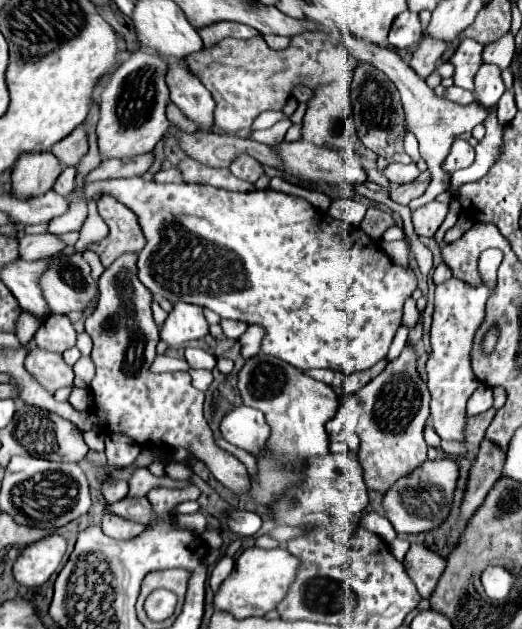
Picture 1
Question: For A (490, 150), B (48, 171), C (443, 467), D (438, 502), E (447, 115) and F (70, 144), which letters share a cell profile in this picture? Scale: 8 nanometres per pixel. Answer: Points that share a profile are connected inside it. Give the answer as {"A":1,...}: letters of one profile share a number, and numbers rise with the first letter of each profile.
{"A":1,"B":2,"C":3,"D":3,"E":4,"F":5}

